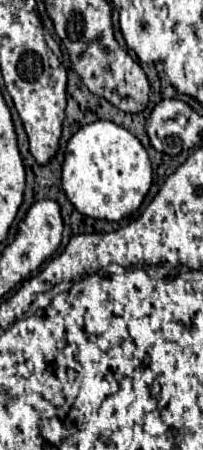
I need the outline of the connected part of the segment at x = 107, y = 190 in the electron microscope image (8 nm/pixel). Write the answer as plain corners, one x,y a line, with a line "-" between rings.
112,121
84,125
66,145
62,165
62,187
72,205
88,217
122,221
136,213
152,187
152,163
142,143

